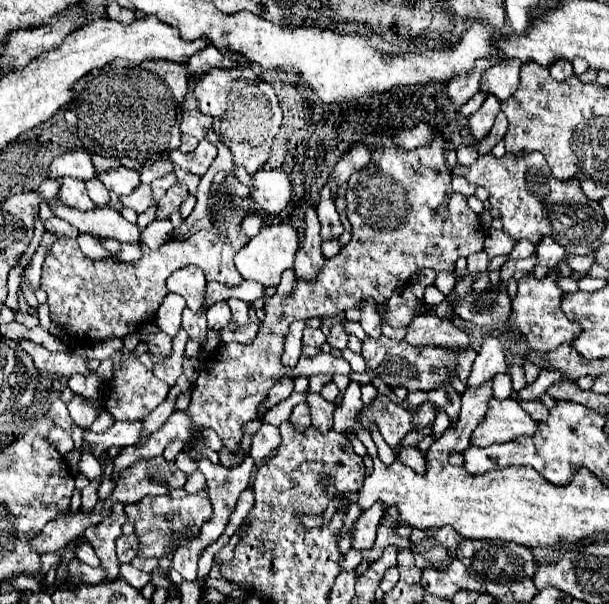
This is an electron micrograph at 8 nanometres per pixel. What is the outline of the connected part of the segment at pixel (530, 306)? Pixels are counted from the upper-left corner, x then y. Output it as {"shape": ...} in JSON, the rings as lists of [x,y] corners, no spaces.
{"shape":[[[530,273],[518,281],[518,295],[516,299],[512,299],[510,327],[518,327],[526,335],[532,351],[552,351],[562,343],[572,343],[582,333],[580,323],[570,321],[560,309],[564,291],[560,289],[558,281],[560,281],[560,273],[558,277],[546,275],[544,279],[536,279]]]}

